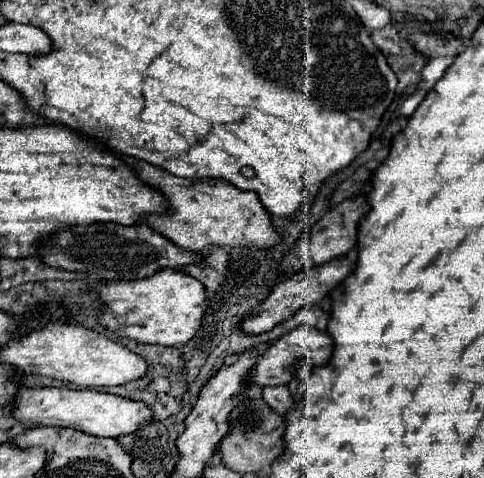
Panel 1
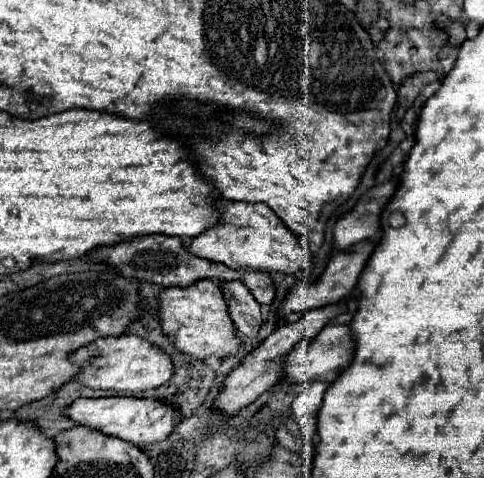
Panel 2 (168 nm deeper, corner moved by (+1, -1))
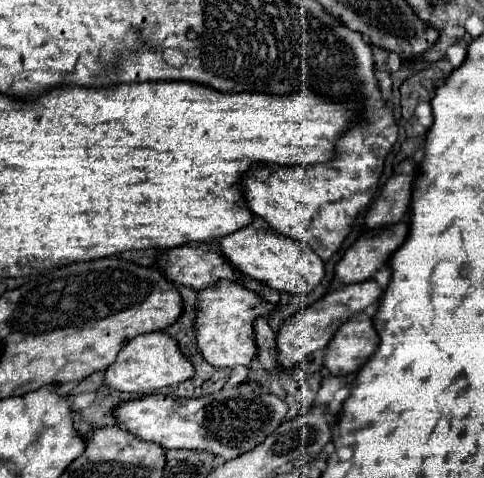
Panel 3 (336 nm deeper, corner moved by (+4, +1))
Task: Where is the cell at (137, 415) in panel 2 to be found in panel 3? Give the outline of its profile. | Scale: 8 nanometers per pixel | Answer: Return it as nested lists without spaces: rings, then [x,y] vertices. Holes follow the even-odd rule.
[[[249,380],[231,388],[223,388],[211,396],[201,398],[171,398],[165,394],[143,396],[119,408],[123,428],[141,440],[157,442],[163,448],[179,448],[193,452],[209,452],[223,460],[233,460],[257,444],[261,444],[273,430],[279,428],[287,414],[287,404]]]

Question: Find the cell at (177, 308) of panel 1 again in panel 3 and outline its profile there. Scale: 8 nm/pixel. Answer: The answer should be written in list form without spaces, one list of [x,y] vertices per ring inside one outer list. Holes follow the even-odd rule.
[[[219,282],[217,286],[199,292],[195,332],[197,332],[197,346],[203,352],[203,358],[217,368],[235,368],[235,366],[249,368],[251,360],[257,358],[253,322],[257,318],[269,318],[275,310],[277,310],[275,304],[265,302],[259,294],[233,282]]]

